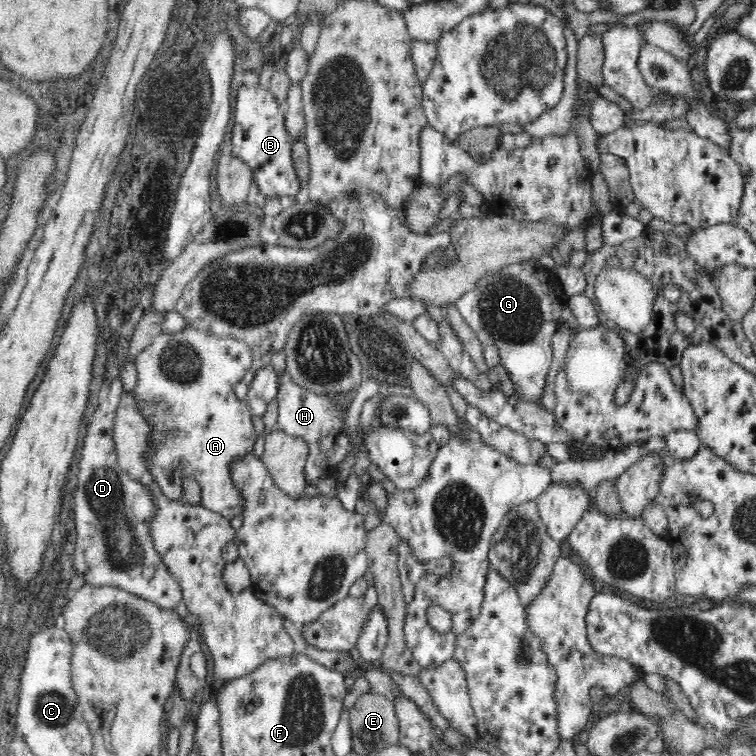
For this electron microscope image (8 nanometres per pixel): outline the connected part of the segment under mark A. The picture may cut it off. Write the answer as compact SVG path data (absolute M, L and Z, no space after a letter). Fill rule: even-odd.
M186 326L176 334L157 335L151 346L135 358L138 369L138 386L135 393L141 400L163 400L169 404L175 418L174 423L162 415L160 409L150 408L155 424L175 424L183 428L180 437L168 437L151 456L151 473L160 483L168 498L181 498L181 480L184 477L195 478L202 487L202 504L208 510L213 510L229 519L242 516L246 510L247 498L241 484L233 478L233 466L254 452L254 443L258 434L251 422L246 401L239 399L233 393L233 386L242 380L246 368L250 366L251 351L246 344L229 338L215 337L207 331Z

